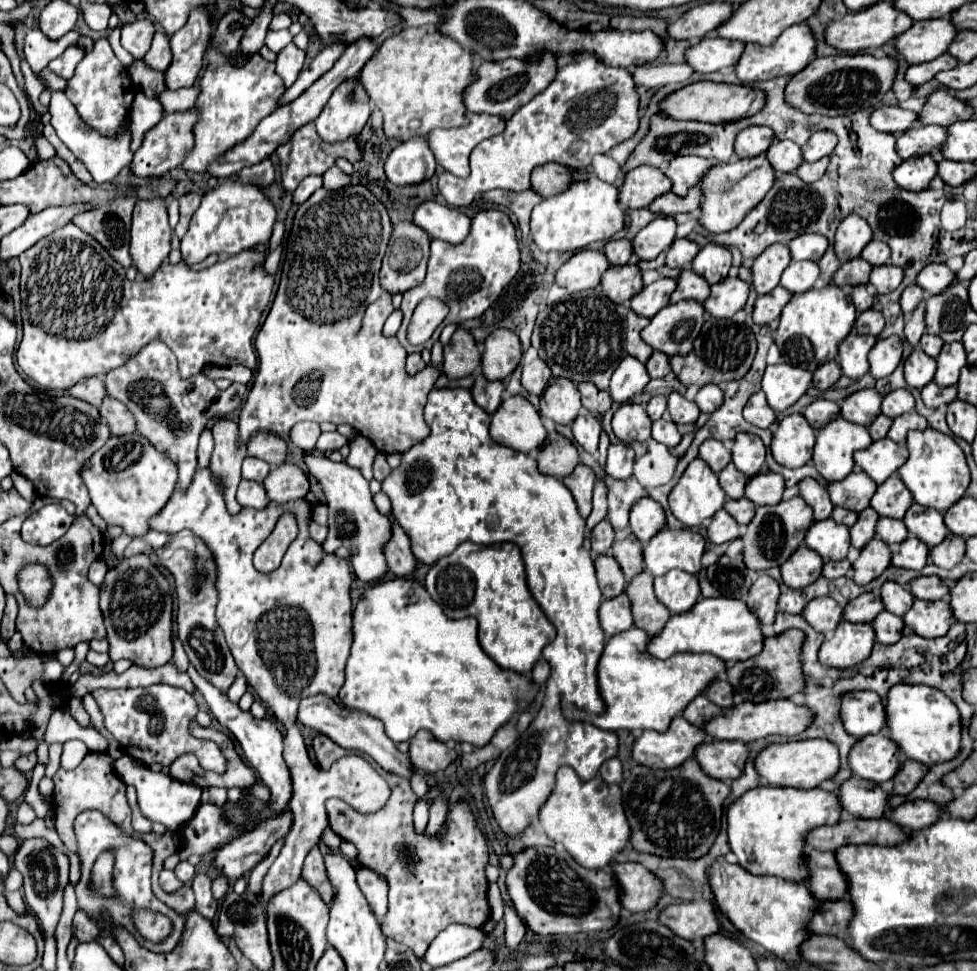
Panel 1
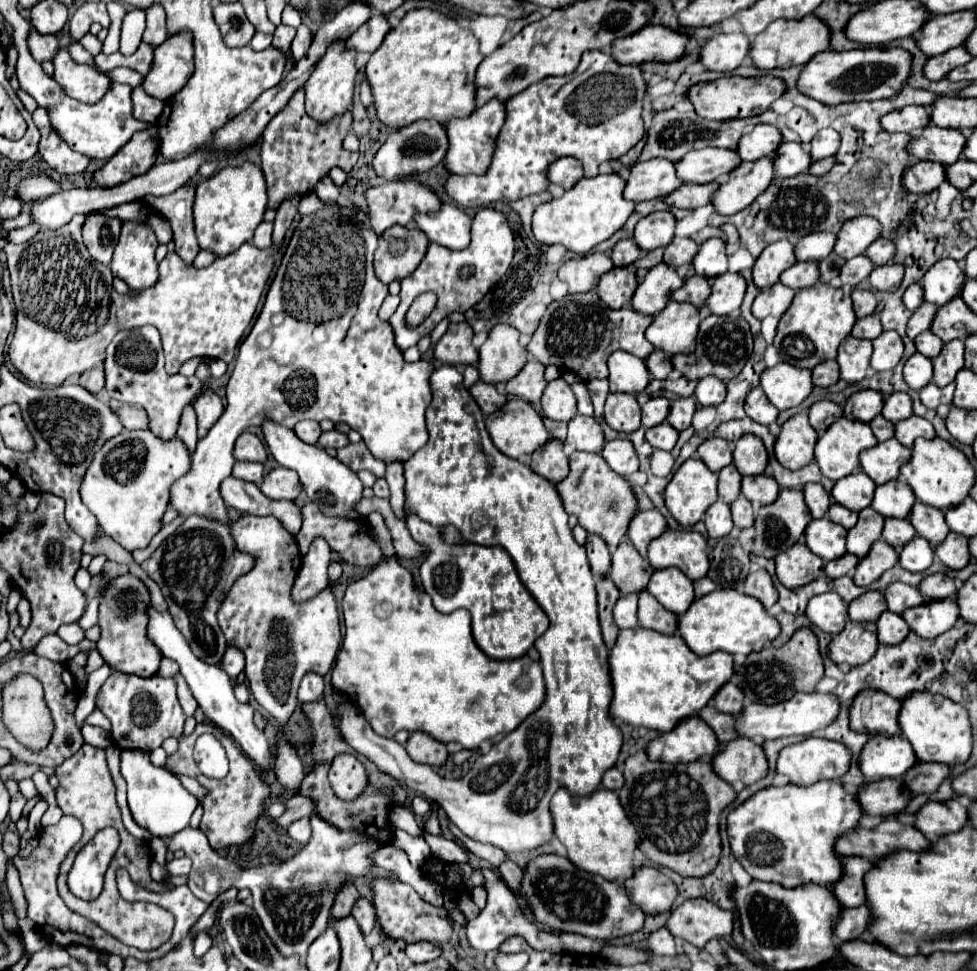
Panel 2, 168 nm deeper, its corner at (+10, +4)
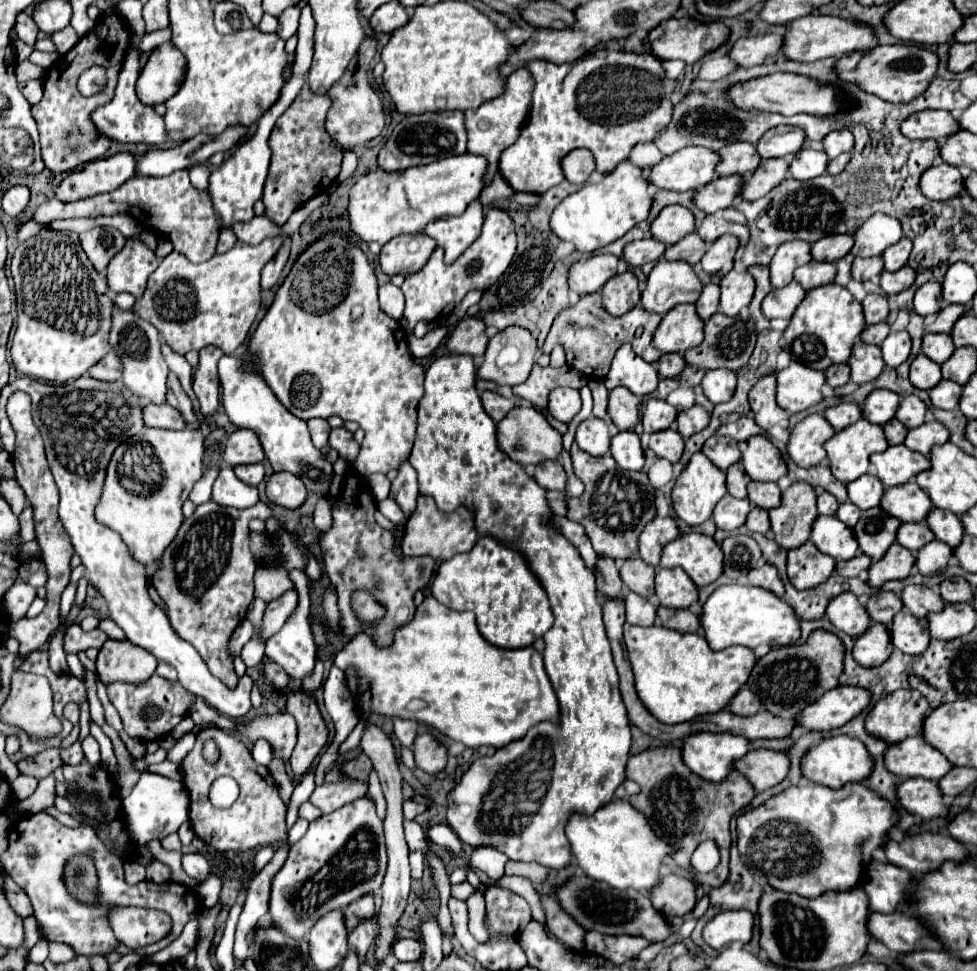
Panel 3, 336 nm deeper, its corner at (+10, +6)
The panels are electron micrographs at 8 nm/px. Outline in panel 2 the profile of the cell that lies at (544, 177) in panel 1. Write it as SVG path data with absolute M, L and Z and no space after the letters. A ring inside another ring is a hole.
M560 157L548 167L550 183L558 183L564 189L572 189L582 177L584 177L582 163L576 157Z

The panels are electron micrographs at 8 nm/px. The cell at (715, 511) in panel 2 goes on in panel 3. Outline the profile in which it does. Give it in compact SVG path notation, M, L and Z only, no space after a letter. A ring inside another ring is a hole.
M726 495L722 501L716 503L712 519L718 529L734 531L736 527L744 525L744 519L750 509L752 509L752 505L748 499L736 499L732 495Z

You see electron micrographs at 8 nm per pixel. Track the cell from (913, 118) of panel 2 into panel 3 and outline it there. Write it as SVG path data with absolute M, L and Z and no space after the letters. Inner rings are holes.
M938 109L912 113L906 117L904 123L900 123L900 131L908 139L944 139L958 129L958 121L948 111Z

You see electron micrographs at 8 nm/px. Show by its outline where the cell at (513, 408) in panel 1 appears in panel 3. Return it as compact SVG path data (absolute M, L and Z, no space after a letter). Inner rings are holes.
M514 407L504 421L498 423L498 447L520 465L538 465L546 459L558 459L562 449L562 435L532 407Z

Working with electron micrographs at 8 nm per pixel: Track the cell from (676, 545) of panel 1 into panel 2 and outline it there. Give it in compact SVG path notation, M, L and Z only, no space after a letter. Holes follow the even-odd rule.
M666 531L648 547L648 561L654 569L676 567L690 581L706 577L710 559L706 539L696 531Z

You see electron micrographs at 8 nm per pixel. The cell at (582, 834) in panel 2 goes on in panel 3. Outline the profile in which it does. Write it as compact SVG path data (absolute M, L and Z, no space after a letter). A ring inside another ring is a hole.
M624 799L602 805L592 817L574 813L566 825L566 837L582 871L588 877L604 881L616 889L650 891L660 881L658 869L664 857L672 853L672 847L666 841L660 841L648 827L646 817Z

